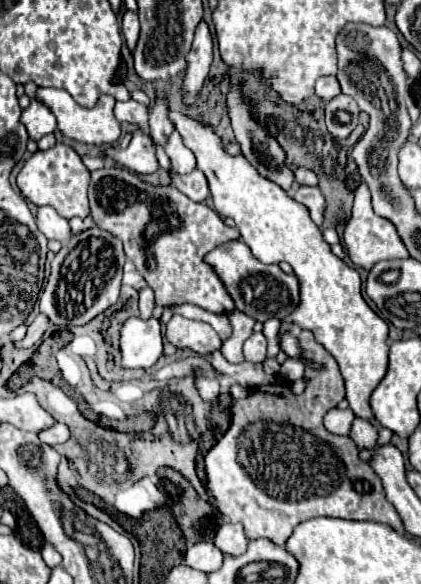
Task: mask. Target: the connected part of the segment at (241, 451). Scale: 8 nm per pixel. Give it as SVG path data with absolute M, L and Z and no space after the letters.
M302 329L298 333L298 343L302 359L308 361L304 373L304 393L292 393L288 383L270 383L250 389L250 395L246 399L238 399L232 403L232 421L228 431L204 457L206 489L214 497L216 509L230 523L242 523L248 541L264 537L276 545L284 545L292 529L312 517L376 521L386 523L394 531L402 533L404 525L398 511L388 503L380 477L368 463L362 463L358 459L356 443L352 443L350 437L328 433L322 425L322 417L326 415L326 411L336 407L344 399L344 381L336 359L324 347L320 347L320 343L316 343L312 331Z

